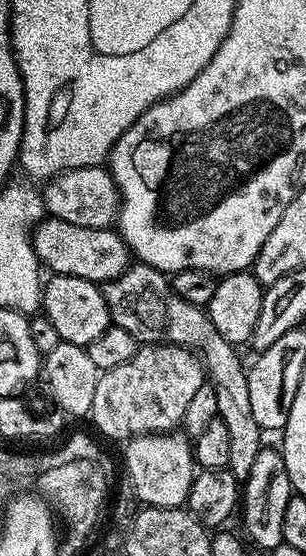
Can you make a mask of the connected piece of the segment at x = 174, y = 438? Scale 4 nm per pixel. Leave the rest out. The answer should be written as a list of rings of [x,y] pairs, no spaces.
[[[183,431],[167,433],[147,433],[133,437],[123,446],[126,480],[136,492],[136,500],[141,506],[179,509],[190,495],[192,478],[198,472],[193,442]]]

